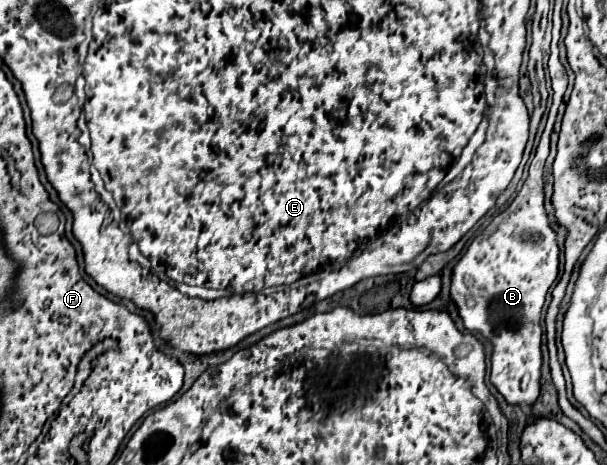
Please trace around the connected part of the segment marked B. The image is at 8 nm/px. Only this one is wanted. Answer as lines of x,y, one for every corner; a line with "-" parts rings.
552,105
544,135
530,163
530,173
520,193
506,211
470,243
464,257
452,273
450,295
458,305
466,329
478,329
492,341
492,375
490,381
512,405
531,406
540,395
540,311
550,285
558,275
556,233
548,225
542,193
542,169
550,149
550,133
558,107

